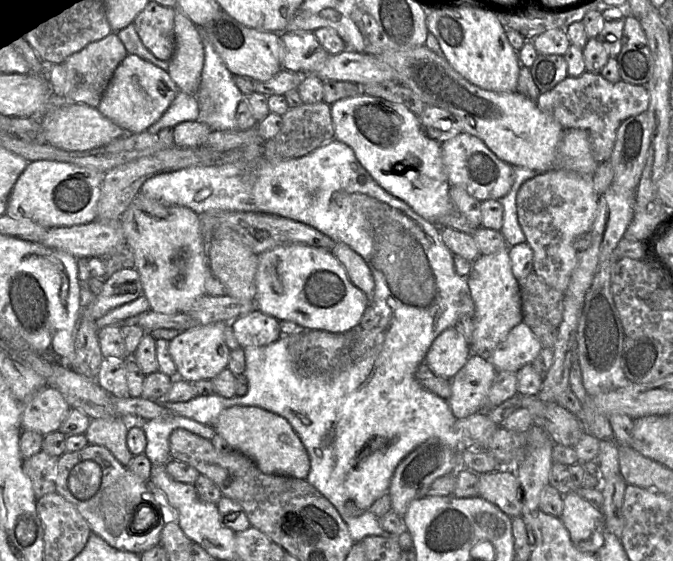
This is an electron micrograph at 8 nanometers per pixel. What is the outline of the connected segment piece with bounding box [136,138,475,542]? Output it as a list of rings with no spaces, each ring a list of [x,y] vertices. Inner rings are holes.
[[[335,138],[305,156],[277,163],[271,163],[260,155],[223,165],[191,166],[158,172],[142,184],[139,192],[163,203],[187,207],[197,215],[212,211],[259,212],[312,226],[335,242],[348,245],[364,259],[375,281],[370,305],[380,316],[378,325],[370,330],[357,327],[347,331],[355,335],[351,356],[356,358],[350,358],[342,368],[331,374],[306,375],[299,372],[292,359],[290,335],[282,335],[270,344],[243,348],[243,375],[248,380],[246,394],[226,398],[212,393],[183,402],[170,402],[165,398],[156,400],[175,414],[168,418],[136,422],[145,432],[147,444],[144,454],[151,464],[165,465],[171,459],[169,437],[174,429],[184,428],[210,440],[216,433],[213,425],[222,410],[235,405],[259,406],[284,417],[298,434],[310,460],[306,481],[334,505],[354,542],[372,535],[390,536],[372,512],[372,504],[388,492],[393,473],[401,460],[430,438],[440,439],[455,451],[462,449],[454,427],[457,418],[448,401],[425,389],[415,377],[417,367],[425,361],[435,338],[445,329],[455,327],[461,317],[472,318],[475,312],[467,277],[456,273],[453,254],[441,239],[440,227],[425,220],[405,202],[383,189],[364,169],[353,149]]]

